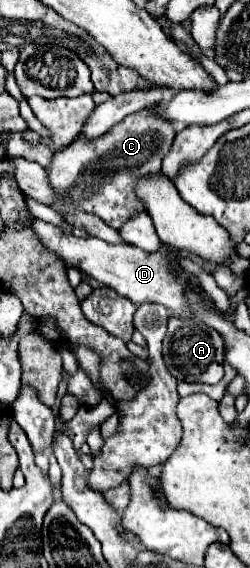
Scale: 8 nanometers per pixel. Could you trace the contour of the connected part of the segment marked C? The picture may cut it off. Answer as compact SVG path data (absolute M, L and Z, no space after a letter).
M145 108L127 116L99 138L89 140L83 136L57 150L51 168L47 170L51 186L59 196L57 212L81 208L119 230L133 214L145 212L145 204L137 196L135 184L139 178L159 174L161 160L169 152L175 136L173 122L161 118L151 108Z

